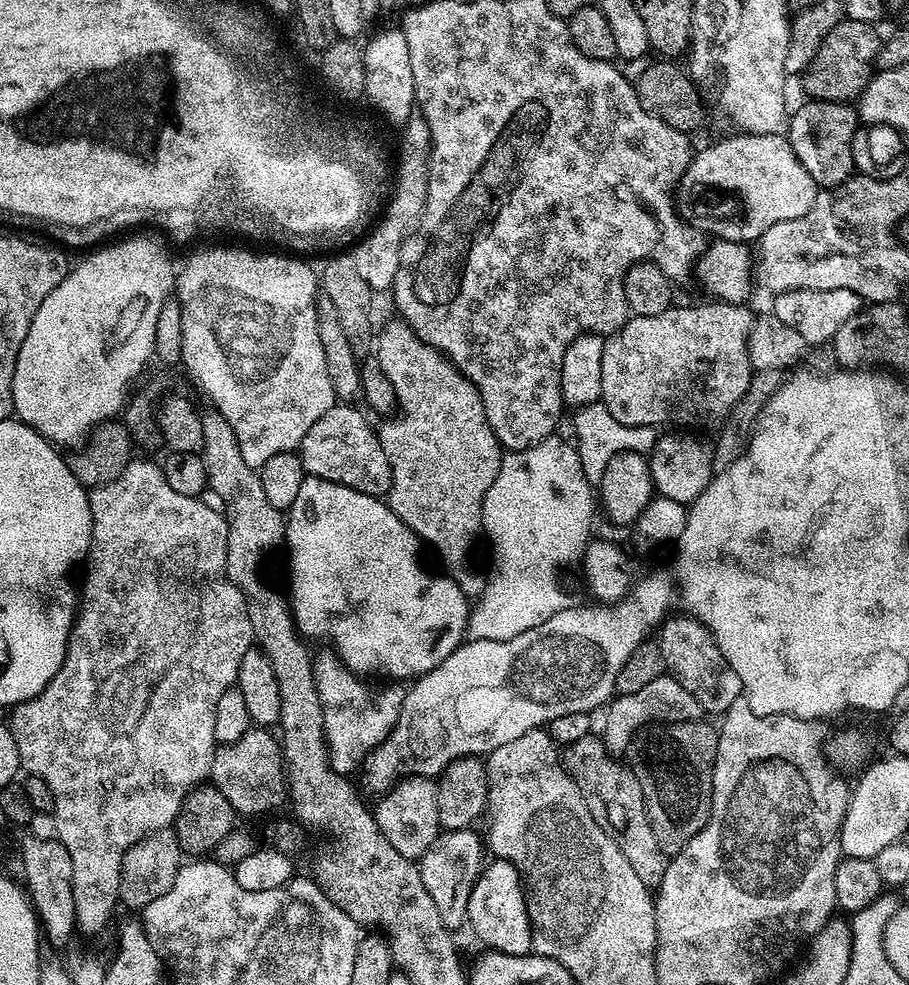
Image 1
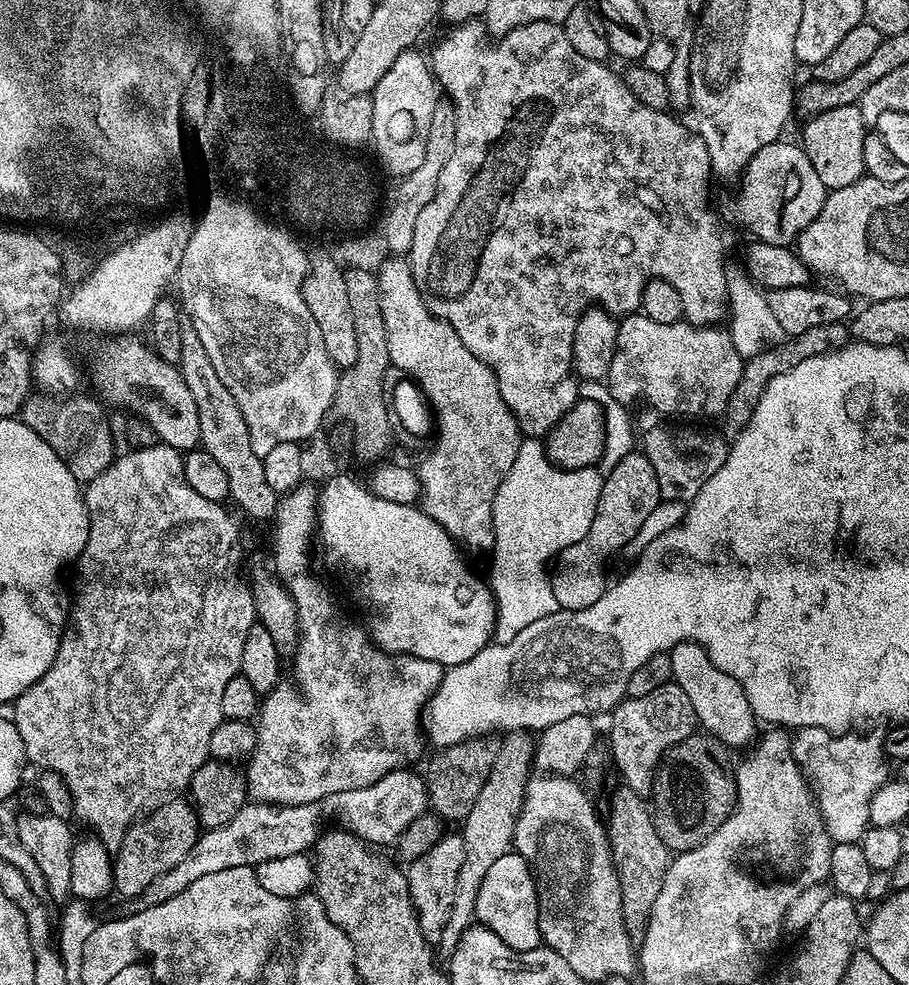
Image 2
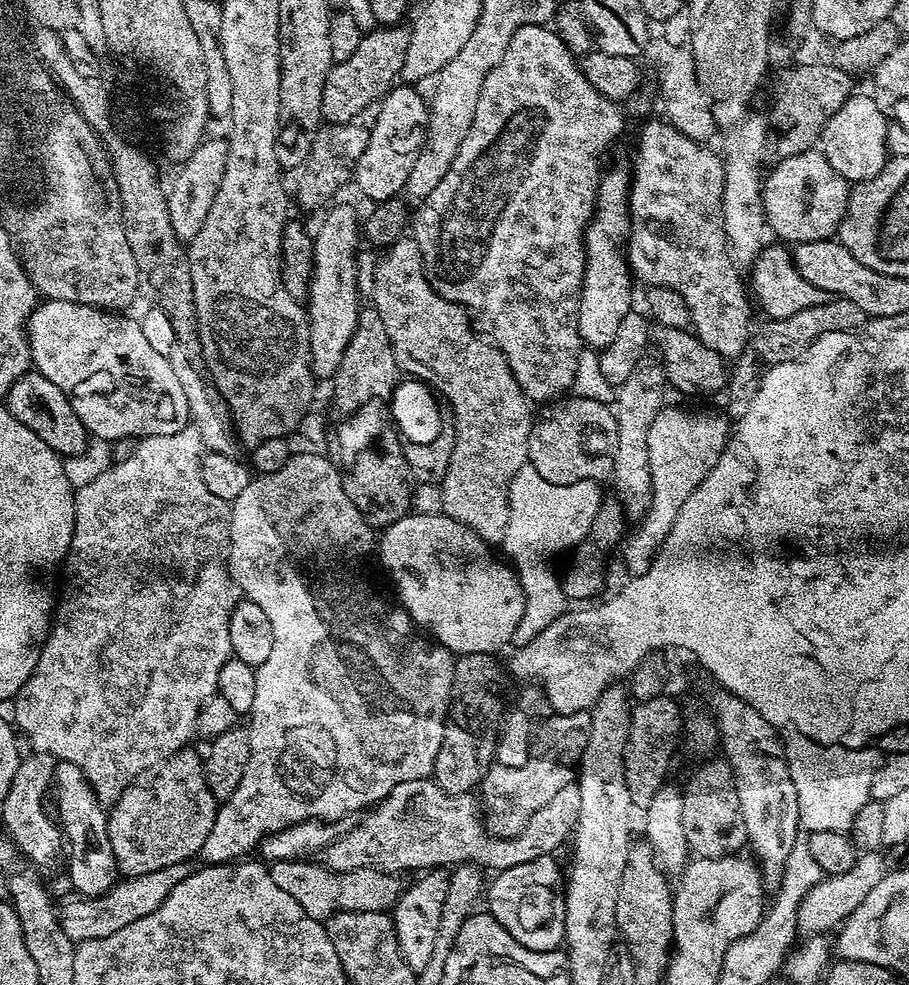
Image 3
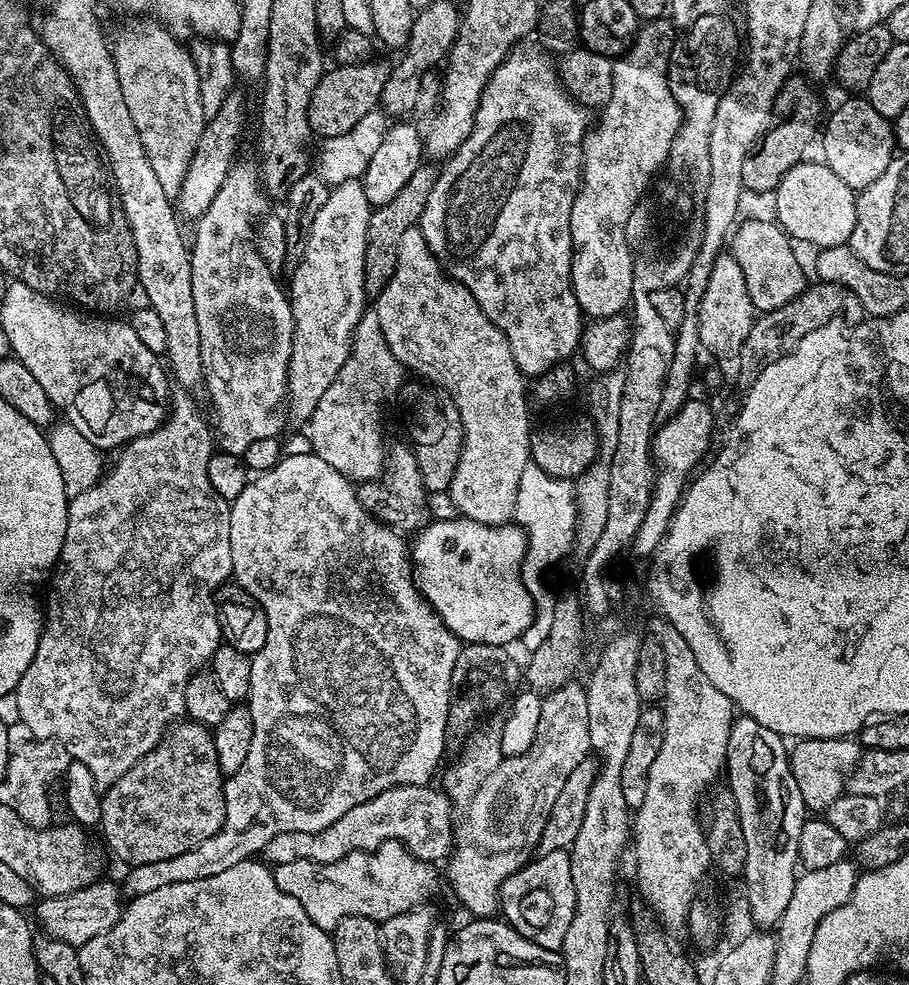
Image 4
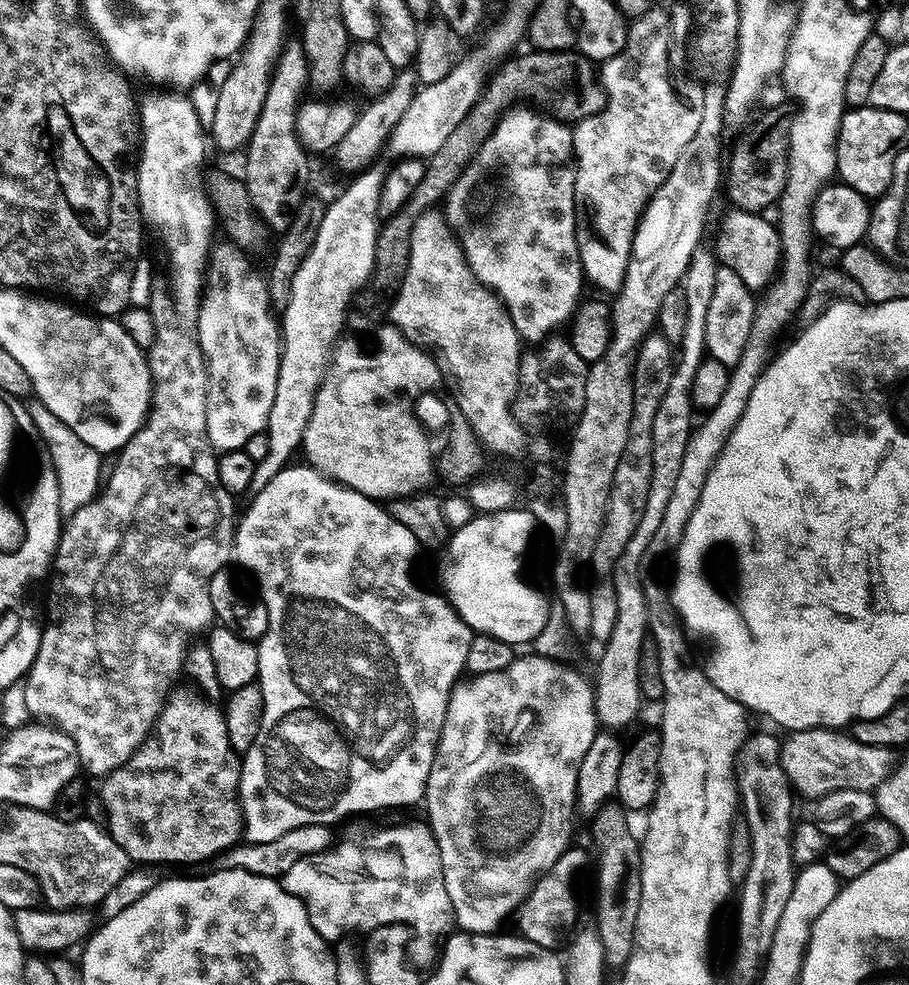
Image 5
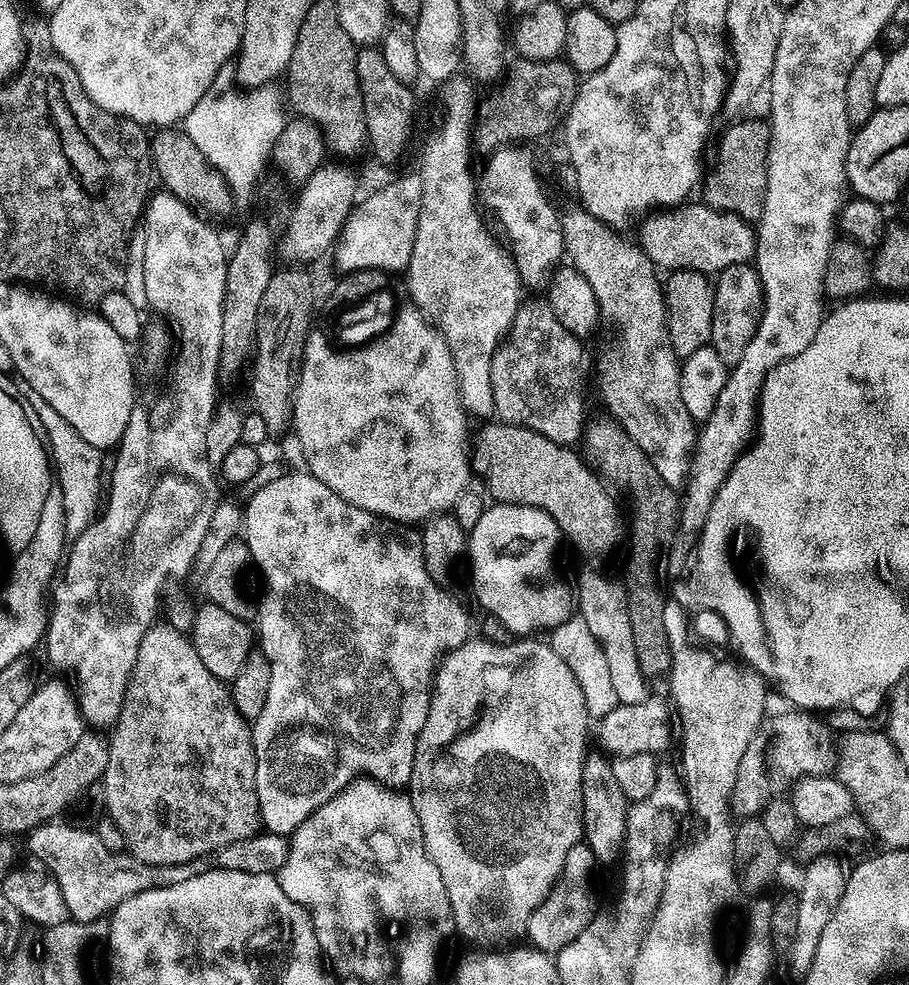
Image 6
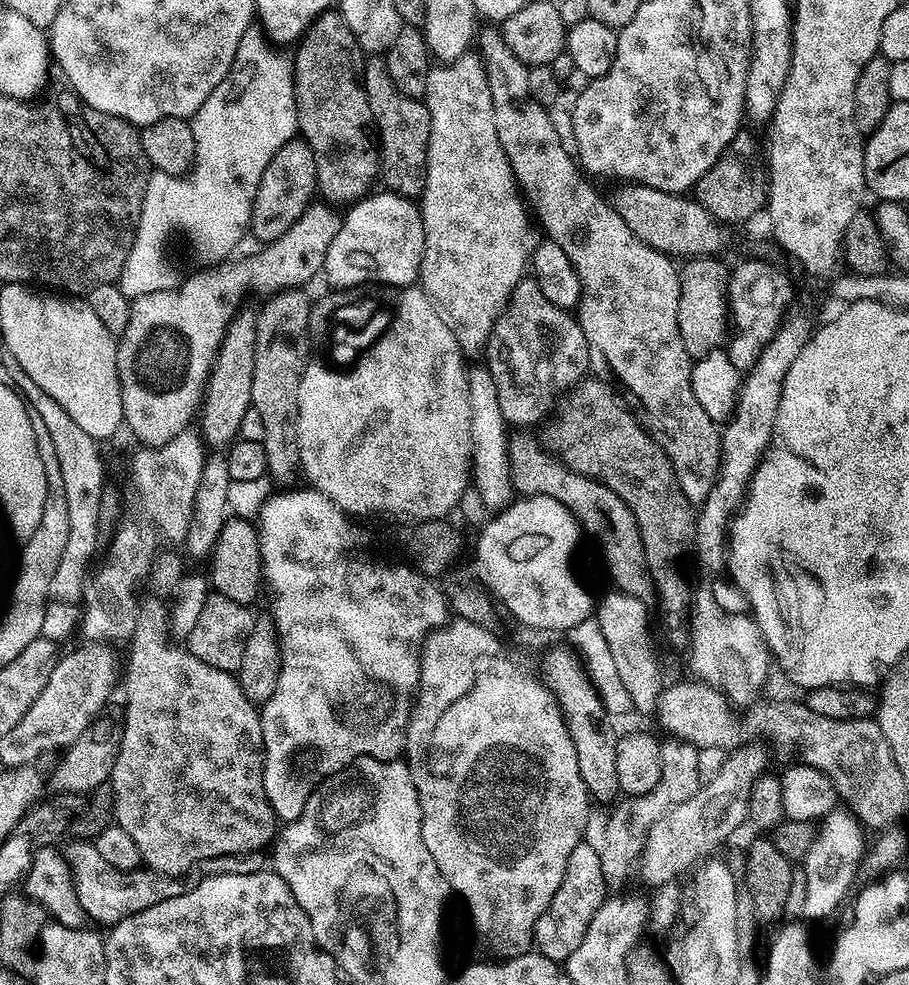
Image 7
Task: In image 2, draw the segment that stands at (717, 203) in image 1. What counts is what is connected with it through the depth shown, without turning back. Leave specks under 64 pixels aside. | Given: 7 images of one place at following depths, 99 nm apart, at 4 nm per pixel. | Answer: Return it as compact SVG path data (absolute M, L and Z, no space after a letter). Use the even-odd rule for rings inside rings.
M781 138L770 146L762 146L762 150L758 150L754 158L750 158L738 180L740 193L736 196L736 220L746 231L753 232L757 241L765 244L791 245L824 209L826 189L822 178L818 178L818 170L814 170L810 158L799 143L787 144L786 141L787 139Z

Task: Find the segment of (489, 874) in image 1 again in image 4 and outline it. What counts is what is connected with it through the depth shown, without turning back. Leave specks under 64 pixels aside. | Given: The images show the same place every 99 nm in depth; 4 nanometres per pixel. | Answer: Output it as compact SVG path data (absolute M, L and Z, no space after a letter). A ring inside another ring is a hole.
M562 849L537 855L504 880L500 887L498 908L503 919L515 932L522 934L522 938L551 952L560 952L563 949L566 930L570 930L570 918L574 918L576 895L574 878L570 878L571 861L571 855Z

